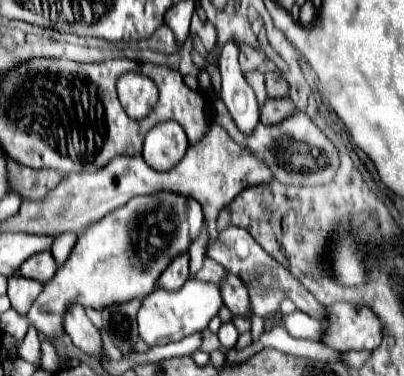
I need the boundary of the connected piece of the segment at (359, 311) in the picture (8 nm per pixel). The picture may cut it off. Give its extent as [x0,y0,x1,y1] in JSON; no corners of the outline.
[323,303,385,351]

